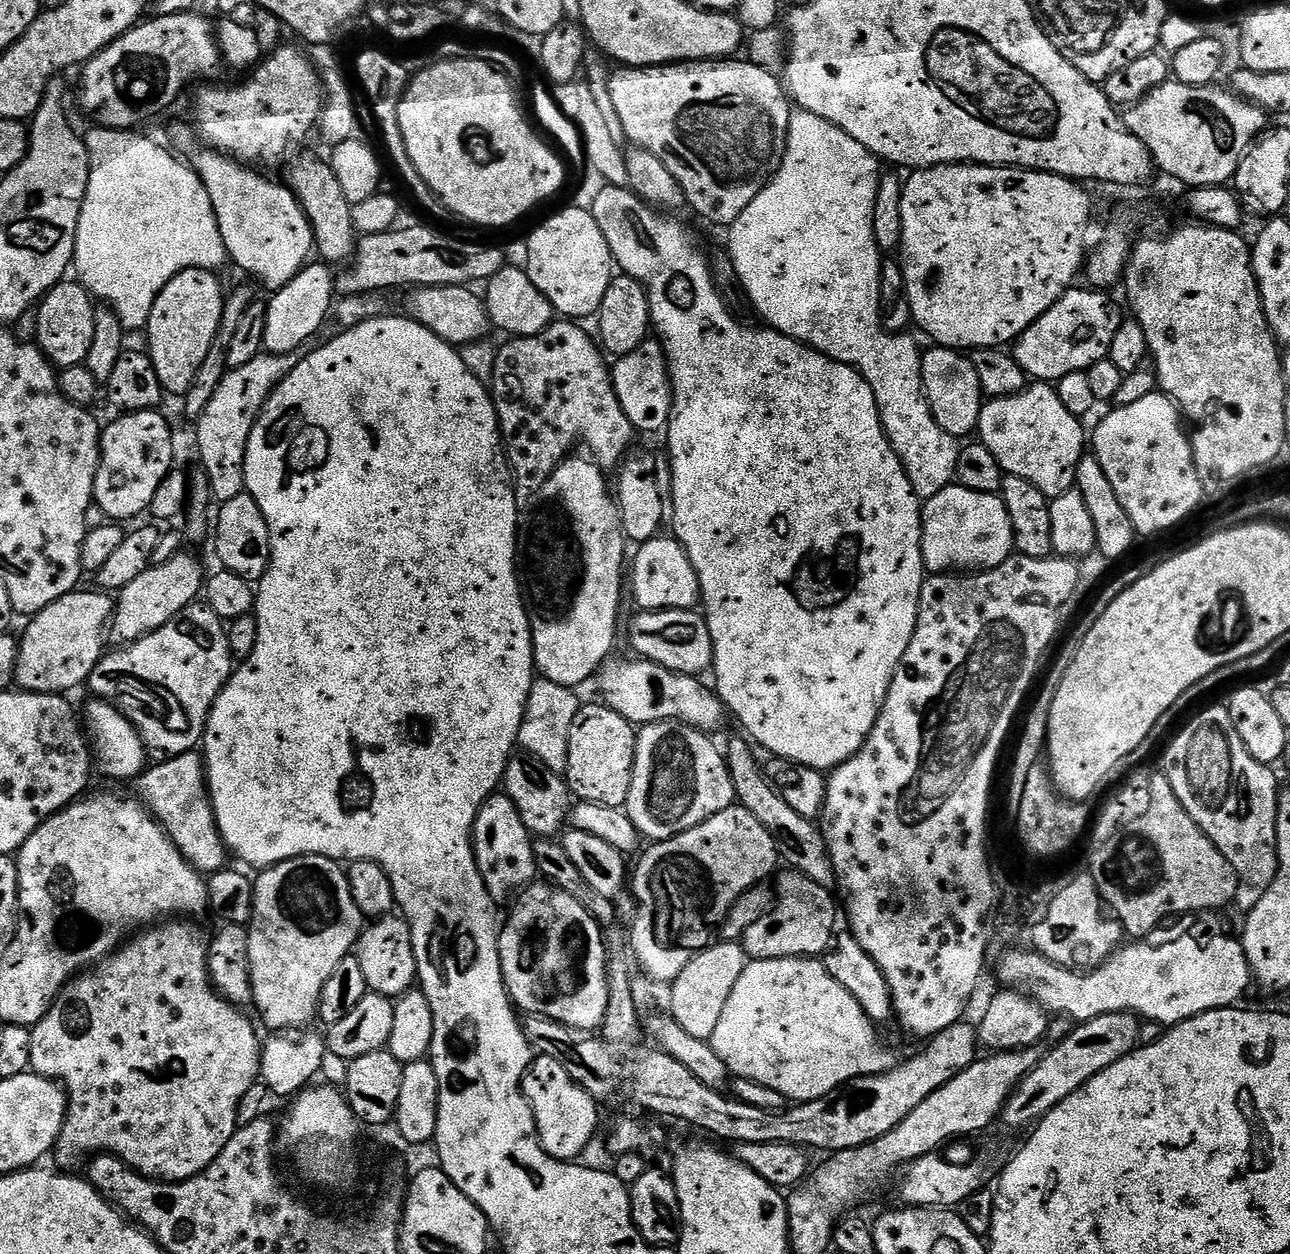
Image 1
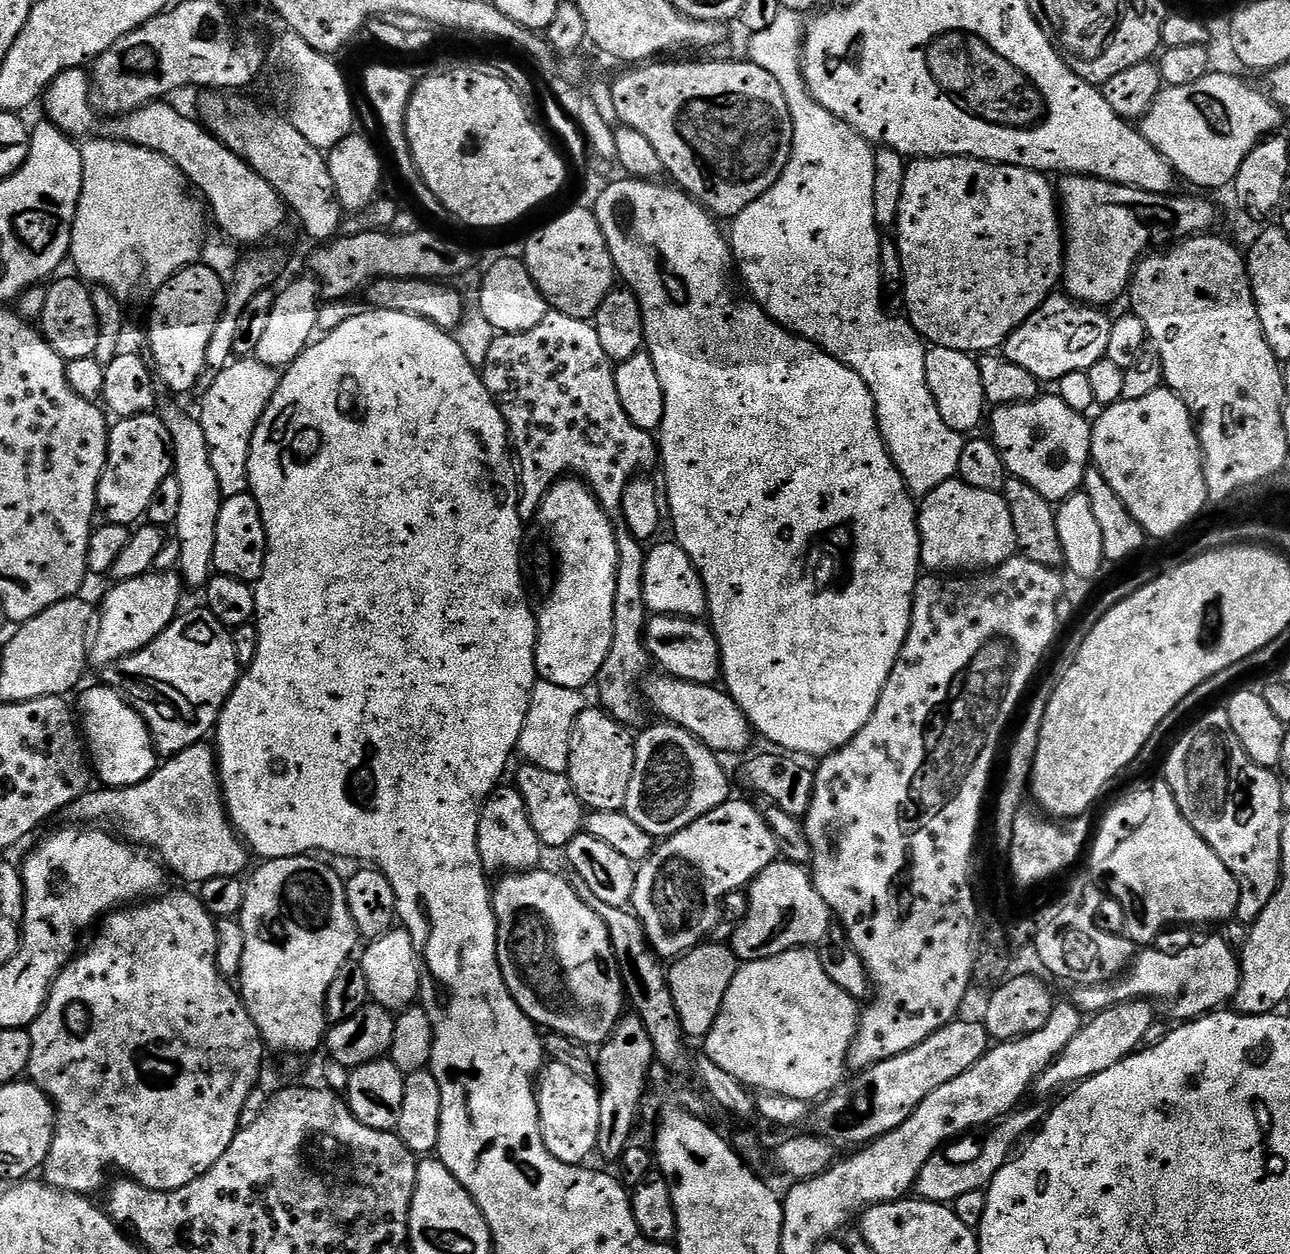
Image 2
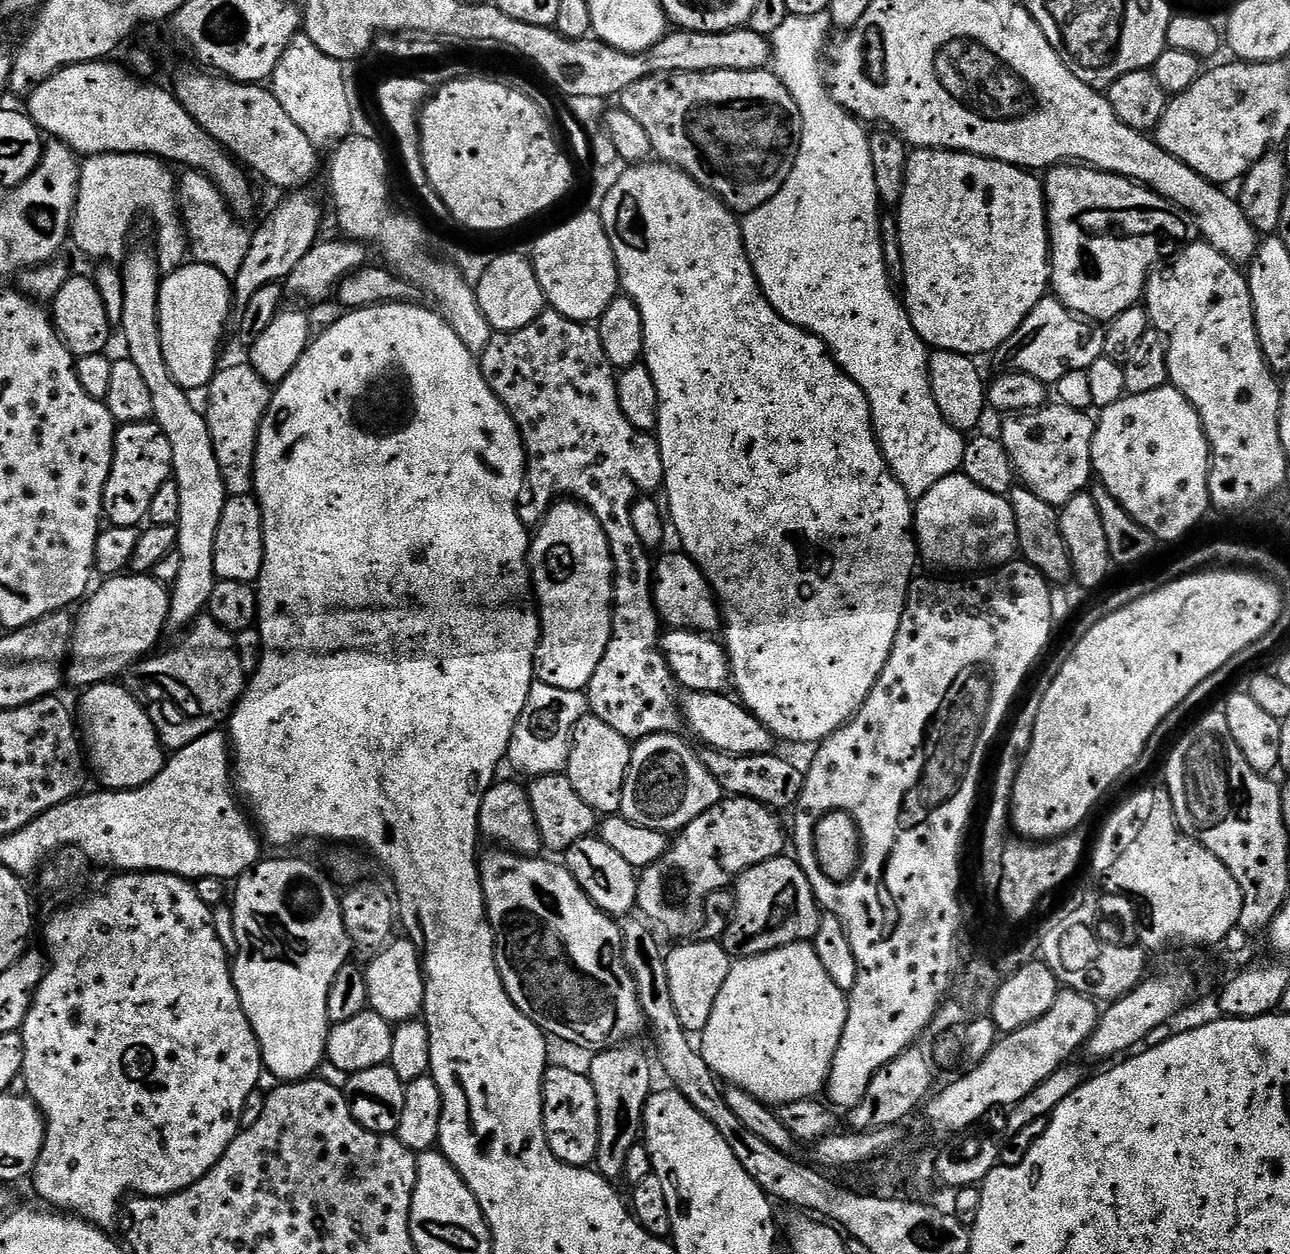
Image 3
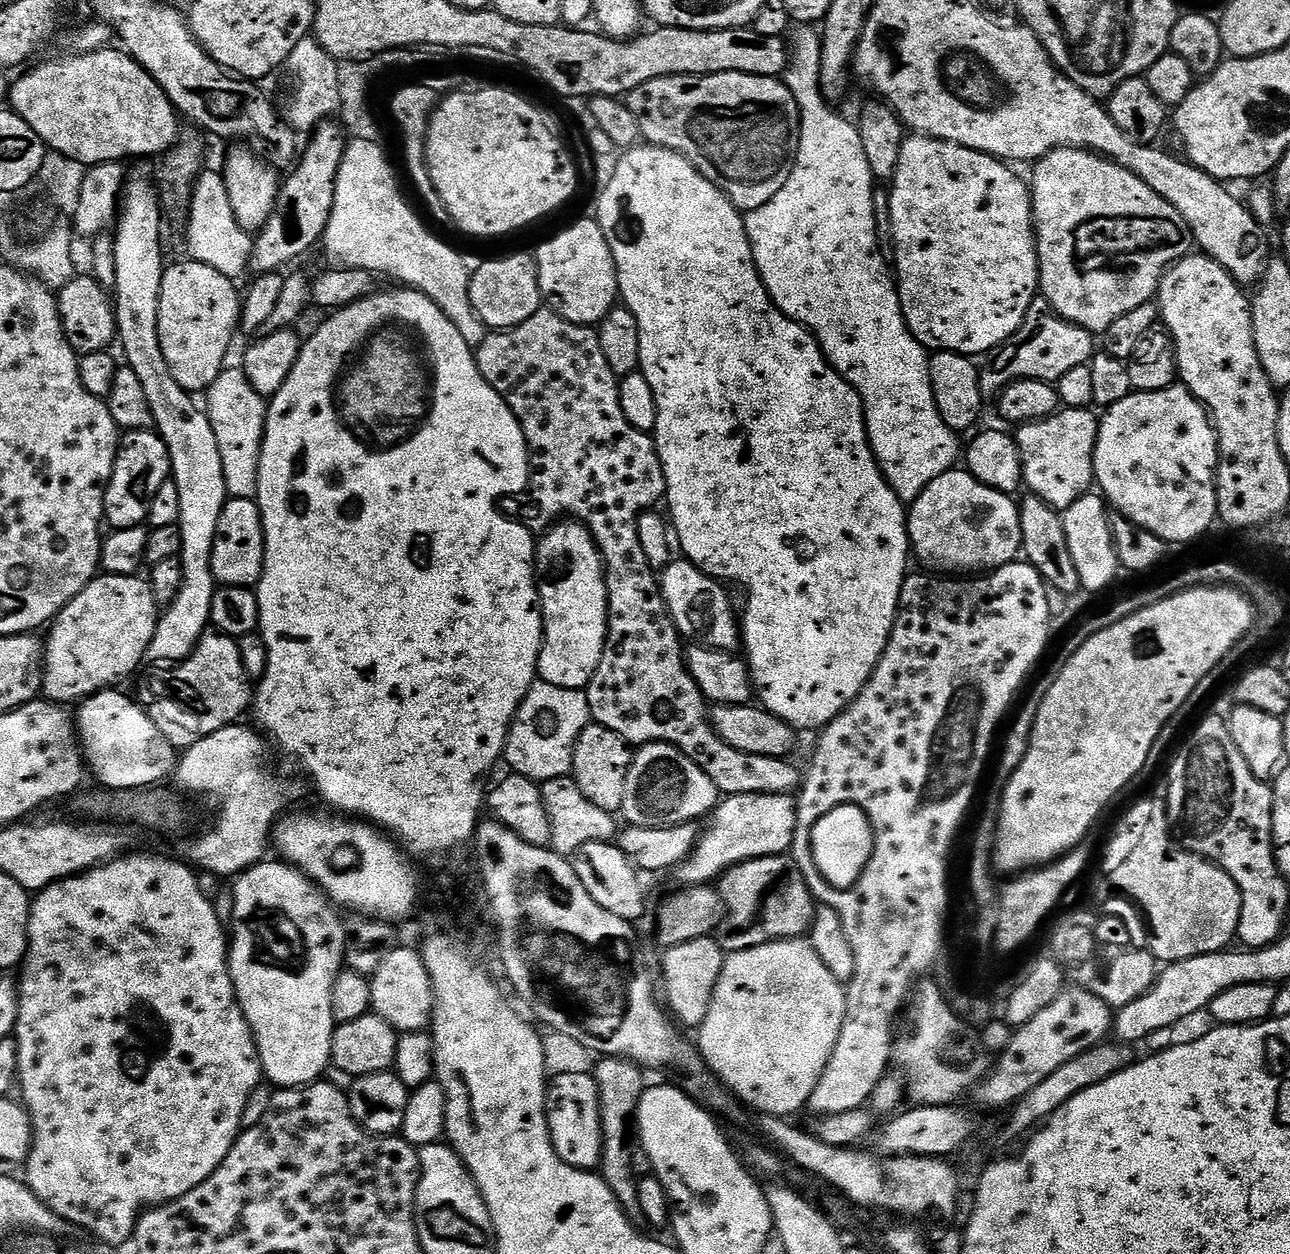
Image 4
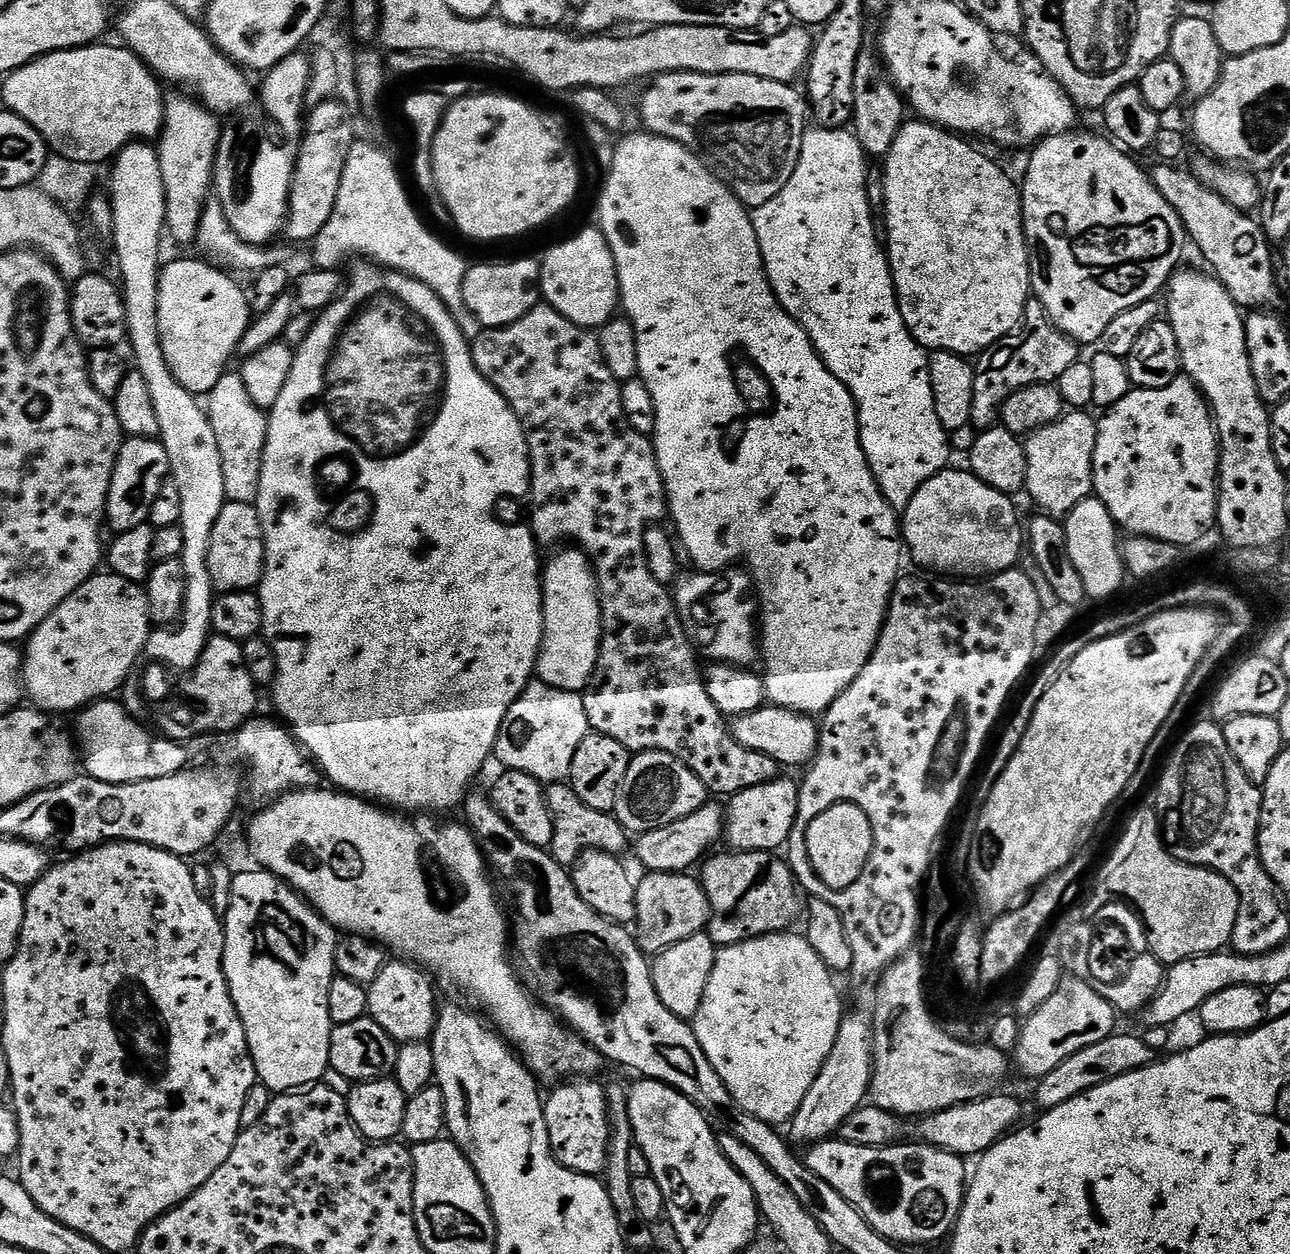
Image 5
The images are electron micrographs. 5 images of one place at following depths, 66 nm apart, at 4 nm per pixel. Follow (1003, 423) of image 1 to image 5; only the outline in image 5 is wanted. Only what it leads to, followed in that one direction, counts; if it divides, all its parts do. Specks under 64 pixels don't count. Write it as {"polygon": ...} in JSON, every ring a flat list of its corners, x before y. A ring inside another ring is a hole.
{"polygon":[[1072,410,1060,417,1050,426,1033,432,1024,440,1024,449,1028,466,1026,468,1027,495,1032,495,1032,500,1037,504,1041,513,1057,518,1064,518,1069,512,1084,499,1093,495,1092,487,1092,463,1094,462,1094,446,1096,445,1097,417,1084,410]]}

